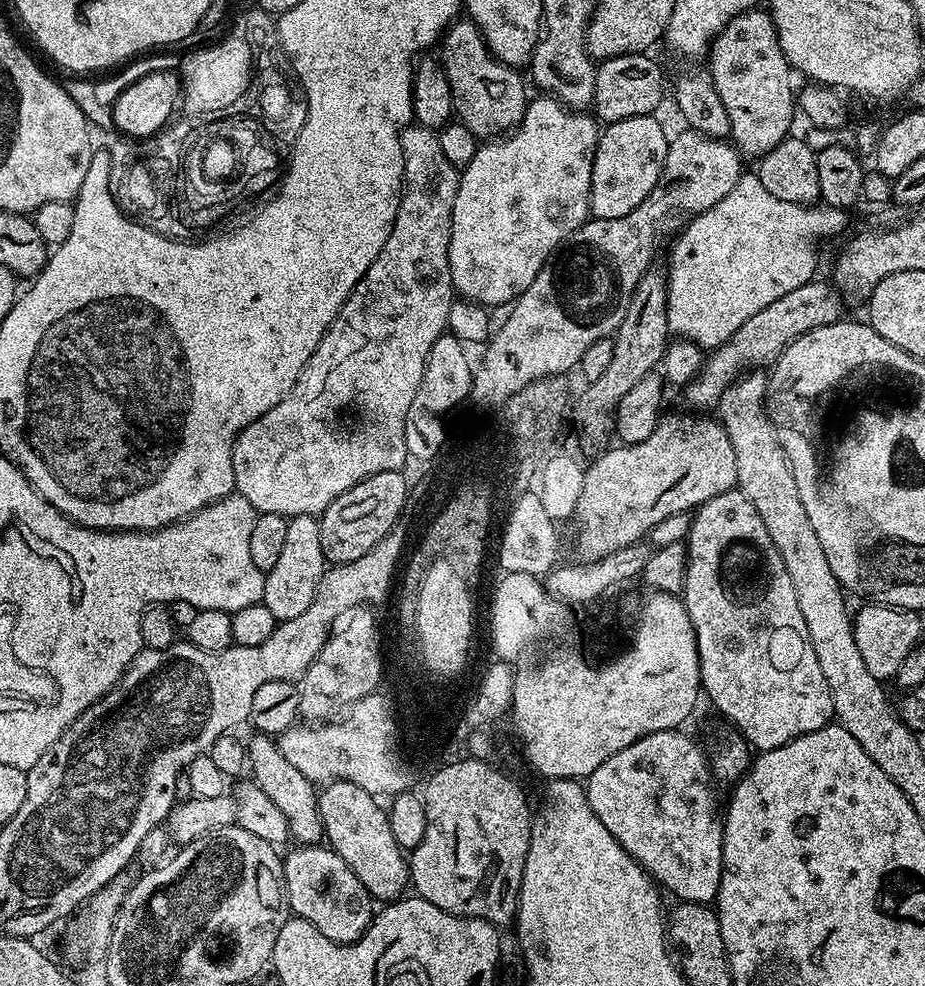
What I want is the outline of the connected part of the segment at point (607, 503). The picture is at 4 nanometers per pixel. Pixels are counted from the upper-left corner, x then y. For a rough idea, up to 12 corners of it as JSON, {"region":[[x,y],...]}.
{"region":[[661,415],[584,468],[576,552],[603,558],[737,487],[728,429]]}

